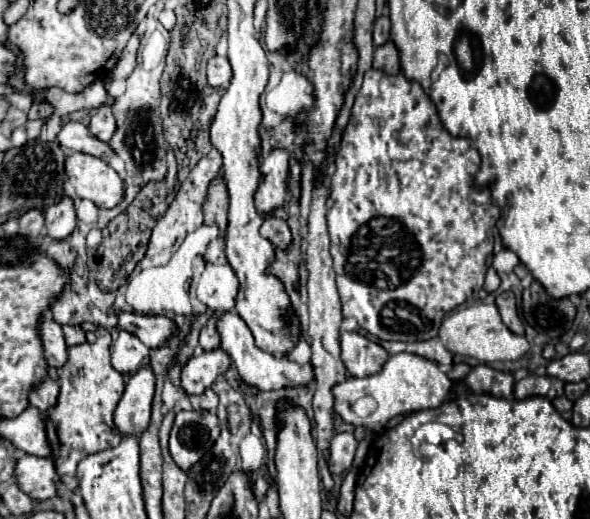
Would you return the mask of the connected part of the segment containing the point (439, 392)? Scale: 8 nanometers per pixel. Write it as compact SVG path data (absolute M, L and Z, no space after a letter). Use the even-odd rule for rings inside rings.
M393 354L389 356L389 360L383 364L381 372L365 376L365 378L353 378L349 376L347 380L339 382L333 386L333 396L335 396L335 412L343 418L343 422L353 424L353 426L361 426L365 428L369 434L377 434L381 432L387 422L399 414L407 414L413 410L423 410L423 408L439 408L449 394L451 388L451 380L447 378L445 372L441 372L437 368L435 362L425 360L421 356L415 354ZM363 396L373 396L373 400L377 402L375 412L371 412L369 416L357 416L353 406L359 398Z

